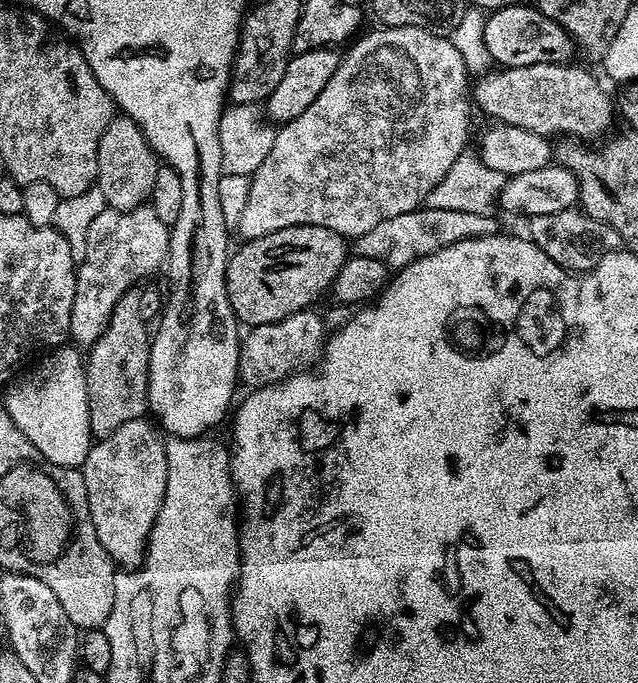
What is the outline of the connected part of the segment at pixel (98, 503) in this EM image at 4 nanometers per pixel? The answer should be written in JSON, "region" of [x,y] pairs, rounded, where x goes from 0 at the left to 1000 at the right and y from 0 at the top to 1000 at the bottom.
{"region":[[[210,613],[177,635],[155,640],[135,665],[129,684],[154,794],[160,794],[176,824],[194,835],[218,832],[226,824],[232,789],[260,723],[263,678],[257,644],[246,625],[230,615]]]}

